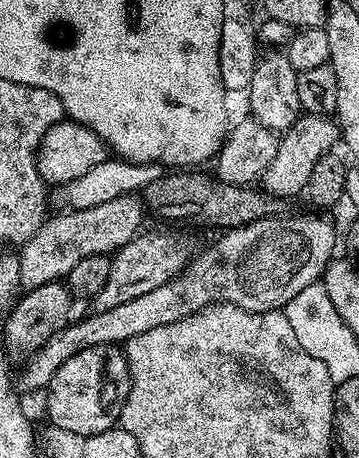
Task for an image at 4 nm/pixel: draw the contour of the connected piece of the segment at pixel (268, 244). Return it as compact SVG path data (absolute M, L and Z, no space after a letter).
M281 214L279 216L270 216L267 220L259 220L253 224L244 224L241 228L230 228L223 233L224 236L221 240L213 242L212 246L205 250L204 253L197 255L195 259L189 263L188 267L180 273L179 276L173 278L170 282L166 282L166 286L158 286L158 290L150 290L150 294L142 294L139 298L133 298L131 302L125 302L122 306L114 306L114 310L102 310L101 312L95 311L92 316L86 316L82 320L73 319L65 328L58 334L54 334L48 341L40 347L38 351L25 359L25 364L22 368L22 372L18 378L19 386L28 391L36 392L39 390L47 389L50 378L54 374L54 370L58 370L58 366L62 366L62 362L66 362L66 358L74 358L74 354L82 354L82 350L87 348L104 348L108 344L115 344L117 346L123 345L130 338L134 338L138 334L146 334L146 330L154 330L154 326L166 326L170 322L178 322L182 318L186 318L190 314L194 314L198 310L208 308L212 304L233 304L238 306L242 310L247 312L275 312L277 310L284 310L287 303L292 298L297 297L302 290L306 289L306 286L310 286L312 283L319 281L323 277L324 271L328 269L328 263L334 258L332 252L336 248L336 232L338 232L337 225L333 223L331 219L328 220L327 215L324 214L312 214L316 216L292 216L287 220L287 215Z

